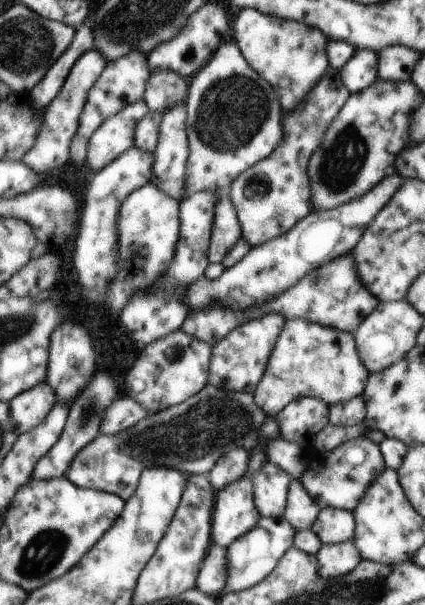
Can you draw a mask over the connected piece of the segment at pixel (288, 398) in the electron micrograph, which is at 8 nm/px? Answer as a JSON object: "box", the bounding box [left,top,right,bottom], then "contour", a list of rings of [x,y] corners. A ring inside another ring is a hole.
{"box":[254,318,369,418],"contour":[[[304,318],[292,319],[286,321],[274,345],[266,373],[254,393],[254,401],[272,418],[290,402],[300,398],[318,398],[327,406],[333,406],[362,396],[369,374],[351,333]]]}

